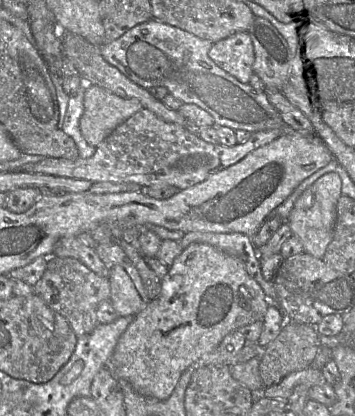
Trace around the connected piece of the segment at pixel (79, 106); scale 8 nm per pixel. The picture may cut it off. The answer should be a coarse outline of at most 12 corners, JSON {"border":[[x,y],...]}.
{"border":[[47,68],[55,85],[58,128],[70,136],[79,158],[91,158],[96,148],[81,133],[84,90],[69,97],[63,77]]}

